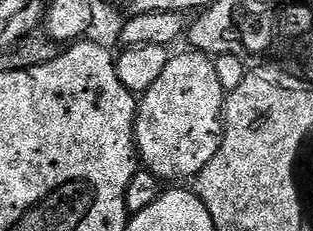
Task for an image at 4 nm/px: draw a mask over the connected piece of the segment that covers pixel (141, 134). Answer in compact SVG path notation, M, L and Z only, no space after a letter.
M193 49L187 55L175 54L164 65L164 73L138 99L138 115L134 119L134 141L145 170L156 173L163 181L193 180L216 157L222 144L224 126L224 92L217 77L215 60Z

